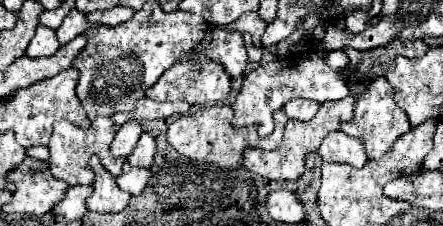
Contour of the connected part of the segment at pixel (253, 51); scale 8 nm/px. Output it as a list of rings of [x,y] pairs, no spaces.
[[[243,33],[243,39],[245,39],[245,49],[249,53],[249,61],[251,63],[257,63],[261,59],[261,55],[263,55],[263,47],[255,47],[249,33]]]

